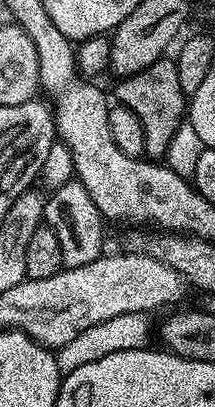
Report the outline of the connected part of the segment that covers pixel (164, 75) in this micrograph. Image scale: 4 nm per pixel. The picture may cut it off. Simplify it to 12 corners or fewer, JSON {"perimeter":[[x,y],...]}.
{"perimeter":[[178,67],[118,81],[116,101],[141,123],[143,154],[165,158],[185,122]]}

